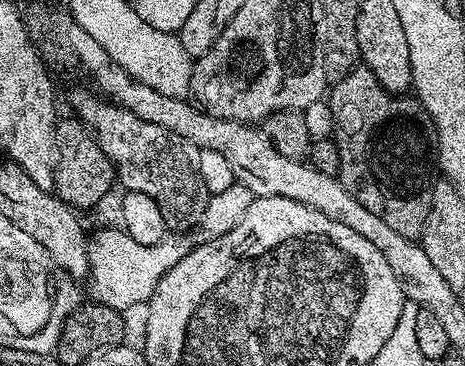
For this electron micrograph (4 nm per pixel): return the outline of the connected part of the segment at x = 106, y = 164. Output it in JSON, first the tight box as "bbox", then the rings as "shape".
{"bbox":[56,120,117,212],"shape":[[[64,120],[56,123],[56,197],[68,203],[77,211],[83,212],[96,206],[112,190],[112,182],[117,181],[112,161],[102,152],[92,131],[79,120]]]}

